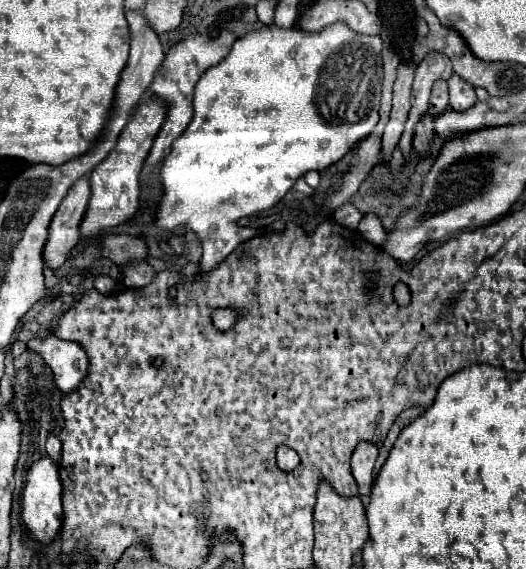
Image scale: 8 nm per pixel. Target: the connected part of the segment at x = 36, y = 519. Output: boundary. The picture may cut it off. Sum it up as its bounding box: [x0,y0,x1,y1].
[22,456,62,544]

